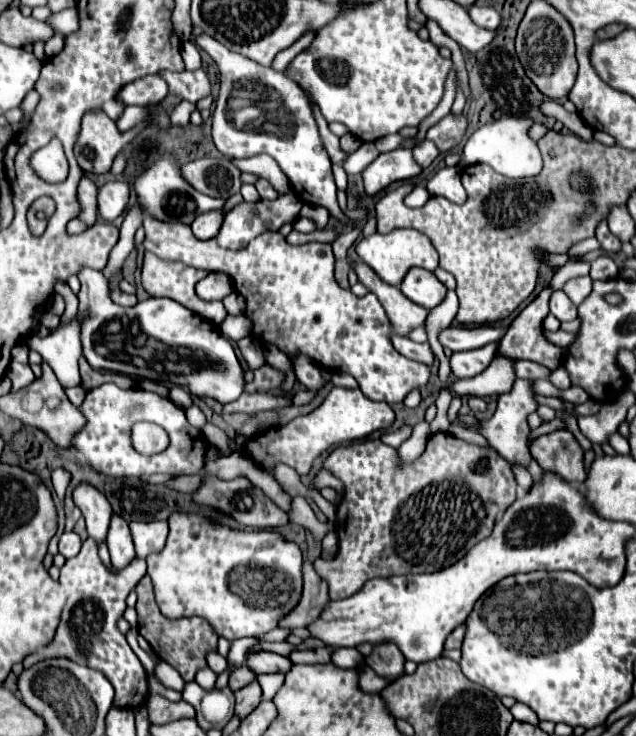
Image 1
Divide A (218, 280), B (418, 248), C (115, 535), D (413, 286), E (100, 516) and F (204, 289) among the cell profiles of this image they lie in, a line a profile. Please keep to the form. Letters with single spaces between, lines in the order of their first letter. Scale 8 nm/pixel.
A F
B
C
D
E

